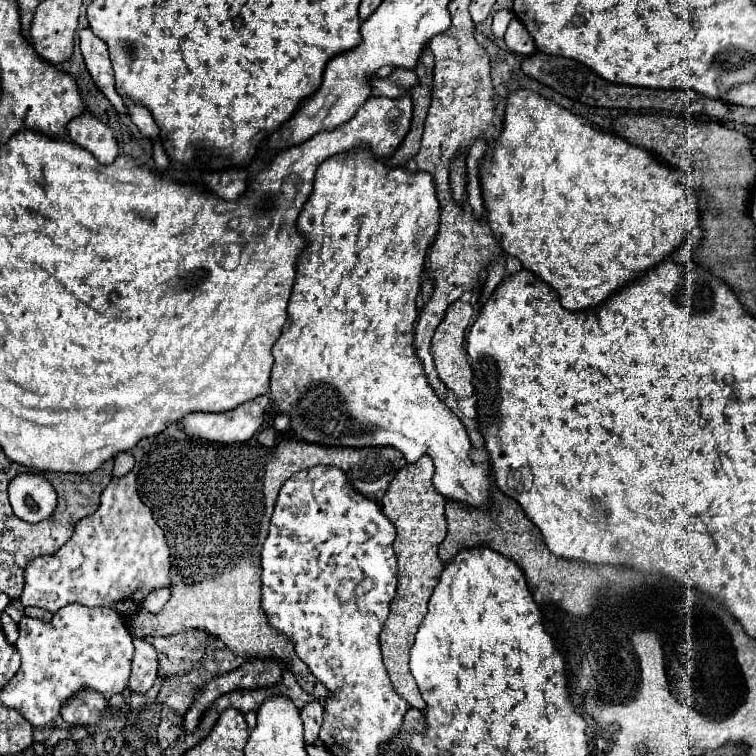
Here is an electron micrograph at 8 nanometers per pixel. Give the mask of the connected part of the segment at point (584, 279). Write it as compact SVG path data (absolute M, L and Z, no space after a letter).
M531 90L507 94L503 132L493 144L491 160L481 160L479 180L497 244L555 288L569 310L601 304L617 288L663 262L681 242L693 236L691 244L699 244L703 236L701 220L695 214L697 204L687 194L685 173Z

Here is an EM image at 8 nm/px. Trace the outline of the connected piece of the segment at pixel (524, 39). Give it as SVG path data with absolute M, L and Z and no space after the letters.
M517 18L511 20L503 40L505 40L507 48L511 48L513 52L517 52L521 56L531 56L535 52L535 44L533 44L529 30L525 26L521 26L521 22L517 22Z

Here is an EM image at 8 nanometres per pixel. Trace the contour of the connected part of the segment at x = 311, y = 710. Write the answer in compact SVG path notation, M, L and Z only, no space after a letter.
M309 702L303 712L301 712L301 720L305 724L305 744L313 744L319 736L321 730L321 722L323 722L323 708L319 702Z

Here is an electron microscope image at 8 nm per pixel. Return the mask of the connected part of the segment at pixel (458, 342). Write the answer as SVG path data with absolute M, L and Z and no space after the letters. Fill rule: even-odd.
M455 300L443 322L437 326L435 330L435 336L433 336L433 342L431 342L431 354L435 354L435 370L439 374L439 378L455 392L455 396L471 396L475 392L473 388L473 374L471 374L471 366L467 362L467 352L463 348L463 342L465 342L465 328L471 324L475 316L475 310L469 302L461 302L461 300ZM439 358L439 360L437 360Z

